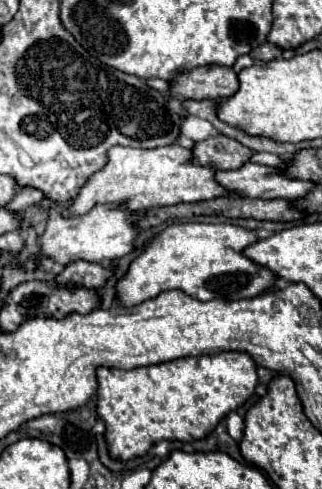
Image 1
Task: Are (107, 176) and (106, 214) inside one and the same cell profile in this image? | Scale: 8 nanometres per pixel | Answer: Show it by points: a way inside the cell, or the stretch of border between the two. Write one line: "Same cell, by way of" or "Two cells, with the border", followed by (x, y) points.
Two cells, with the border (60, 209), (60, 213), (67, 218), (81, 217), (96, 205), (116, 204), (118, 209), (142, 212)

